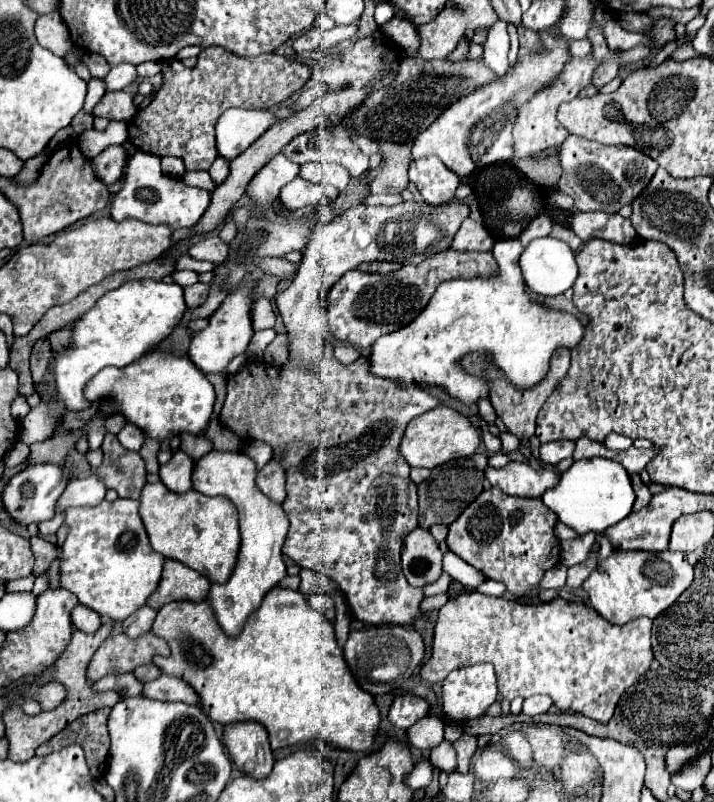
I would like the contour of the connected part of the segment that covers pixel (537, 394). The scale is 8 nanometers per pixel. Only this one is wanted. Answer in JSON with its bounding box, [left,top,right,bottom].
[490,351,570,439]

